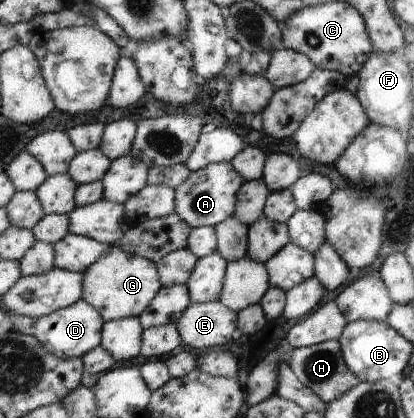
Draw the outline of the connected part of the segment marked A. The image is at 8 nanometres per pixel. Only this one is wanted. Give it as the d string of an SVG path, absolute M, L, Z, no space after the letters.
M230 162L210 164L199 172L191 172L188 180L177 191L177 215L189 228L210 226L215 228L236 214L239 192L244 186L244 177Z

